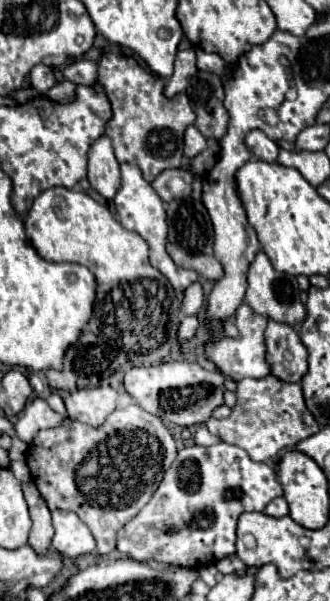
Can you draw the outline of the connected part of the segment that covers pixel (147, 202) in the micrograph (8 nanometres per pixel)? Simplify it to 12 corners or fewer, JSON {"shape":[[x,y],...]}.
{"shape":[[121,164],[119,222],[149,244],[175,292],[201,282],[167,254],[163,200],[141,170]]}

